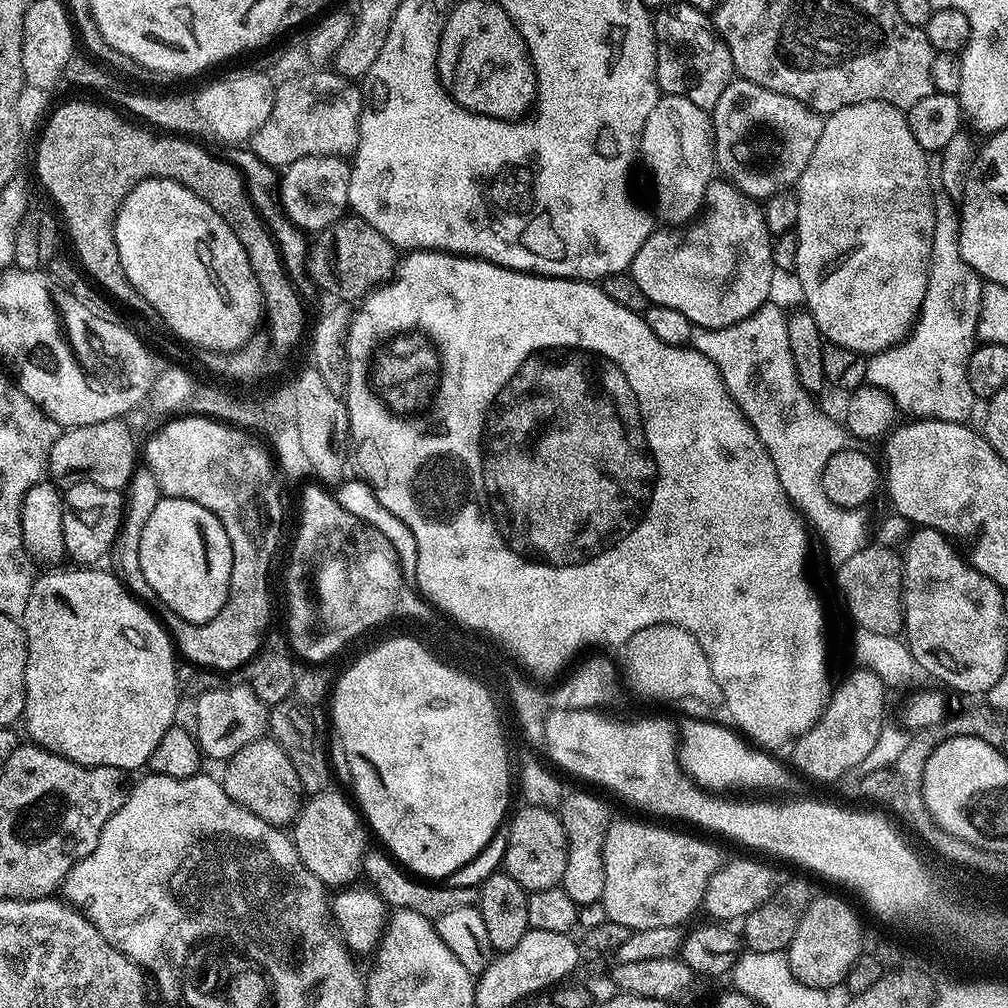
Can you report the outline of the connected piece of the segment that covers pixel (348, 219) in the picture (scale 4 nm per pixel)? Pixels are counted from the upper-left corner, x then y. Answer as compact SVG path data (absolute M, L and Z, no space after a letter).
M345 214L332 225L332 272L336 275L336 292L341 301L359 302L376 289L389 283L395 277L398 267L398 250L390 243L375 224L366 222L364 217L355 214Z

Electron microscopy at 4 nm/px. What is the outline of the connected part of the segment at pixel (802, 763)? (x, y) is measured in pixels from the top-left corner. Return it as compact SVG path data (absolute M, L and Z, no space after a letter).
M855 670L840 686L831 691L823 712L816 718L816 725L803 735L795 737L791 767L801 777L820 784L843 781L848 771L869 754L878 741L880 731L886 725L884 719L884 693L886 687L878 674L867 670Z

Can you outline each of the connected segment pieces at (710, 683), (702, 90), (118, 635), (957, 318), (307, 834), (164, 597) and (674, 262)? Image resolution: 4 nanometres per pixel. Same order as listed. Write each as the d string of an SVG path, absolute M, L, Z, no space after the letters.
M676 624L646 626L618 641L605 638L602 650L608 654L616 652L617 667L628 676L633 688L642 692L644 699L678 708L685 717L717 722L725 719L724 692L713 678L697 639L688 630Z
M668 2L663 8L655 9L652 29L656 35L656 85L661 93L690 98L694 106L711 110L718 98L722 98L722 90L732 84L736 67L709 13L687 2Z
M71 566L63 570L48 570L45 576L37 575L32 581L29 601L22 617L28 653L26 654L26 706L22 717L22 725L28 731L27 739L38 748L45 748L47 752L58 754L76 764L84 764L88 768L94 766L114 766L124 773L131 773L131 768L144 768L150 754L162 742L162 734L174 727L172 720L176 716L176 665L178 653L173 647L171 636L163 623L147 607L136 599L124 586L115 571L99 572L96 566Z
M929 152L927 156L934 235L927 264L926 298L908 336L894 347L875 352L867 359L866 382L890 393L901 413L906 412L917 419L965 423L976 403L970 388L968 366L976 347L982 281L962 257L959 209L943 188L942 156L942 152Z
M334 790L309 796L303 801L290 828L292 841L298 850L298 858L302 858L306 870L310 870L310 874L314 874L332 890L355 885L364 871L366 828L362 823L361 813L354 807L353 801L349 800Z
M173 496L160 499L158 506L154 506L153 512L150 513L150 518L146 518L146 526L142 526L140 565L142 574L146 574L146 582L154 588L161 605L180 615L186 622L195 624L210 622L228 600L232 569L230 538L226 538L226 530L220 519L210 514L210 510L198 506L198 502Z
M724 178L713 179L709 184L702 207L698 215L687 226L673 227L673 232L660 232L654 230L650 234L650 238L646 238L646 242L642 242L642 250L638 250L638 254L634 254L634 262L630 269L630 275L634 278L634 282L638 282L638 286L642 289L642 294L646 294L649 305L658 308L669 308L670 310L678 310L678 314L686 314L686 318L693 326L697 328L722 328L732 326L734 323L742 322L743 319L752 315L762 305L769 303L772 292L772 275L774 269L772 267L772 241L773 233L769 232L766 222L764 221L764 209L757 201L751 200L745 192L738 190L735 185L729 183Z

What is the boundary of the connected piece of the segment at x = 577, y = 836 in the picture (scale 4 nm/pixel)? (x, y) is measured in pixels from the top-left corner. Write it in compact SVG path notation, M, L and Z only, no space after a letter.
M568 790L565 791L564 799L560 801L558 815L568 839L566 874L562 874L559 887L564 888L570 898L574 898L577 906L603 900L606 886L604 843L610 823L607 806L588 792Z

